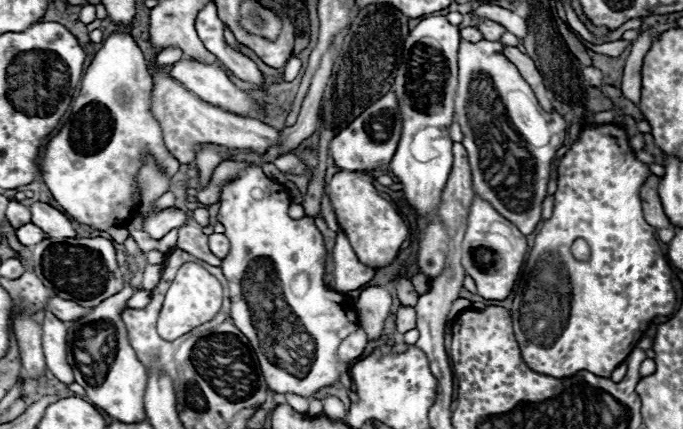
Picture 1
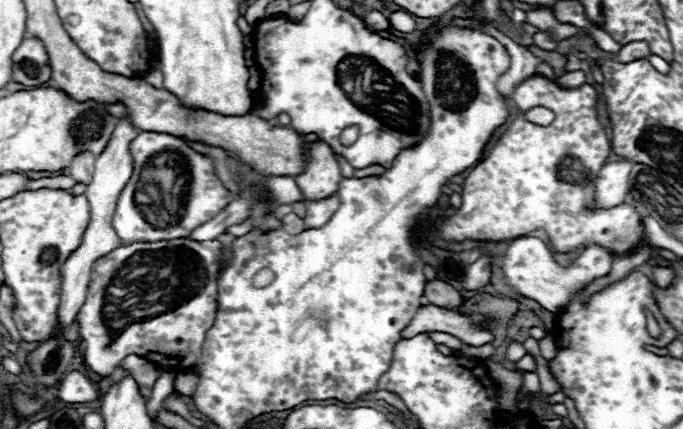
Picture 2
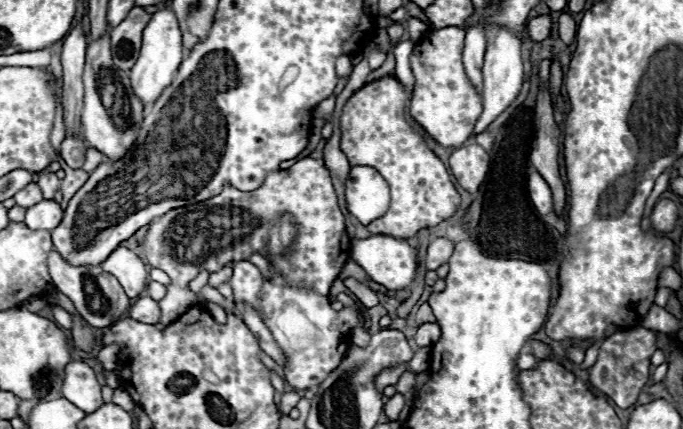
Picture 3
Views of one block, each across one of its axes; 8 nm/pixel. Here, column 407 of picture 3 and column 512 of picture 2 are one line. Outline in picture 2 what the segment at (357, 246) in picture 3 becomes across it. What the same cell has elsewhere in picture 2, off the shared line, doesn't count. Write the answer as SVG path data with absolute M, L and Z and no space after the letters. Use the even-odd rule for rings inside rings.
M520 236L520 238L512 240L508 250L502 256L502 272L506 276L506 282L514 290L518 290L522 296L536 300L548 312L562 310L576 290L580 290L590 280L600 278L606 272L610 272L610 266L612 266L610 252L604 250L602 246L592 244L580 252L576 264L562 268L560 264L556 264L554 254L548 248L548 244L542 242L540 238L534 238L534 236Z

